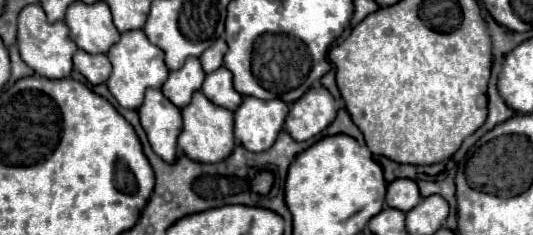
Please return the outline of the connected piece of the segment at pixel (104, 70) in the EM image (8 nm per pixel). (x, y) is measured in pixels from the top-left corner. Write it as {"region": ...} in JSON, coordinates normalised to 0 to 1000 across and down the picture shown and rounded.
{"region":[[[146,213],[139,238],[139,289],[165,340],[165,357],[184,366],[195,357],[210,306],[210,272],[199,247],[199,230],[165,230],[158,213]]]}

